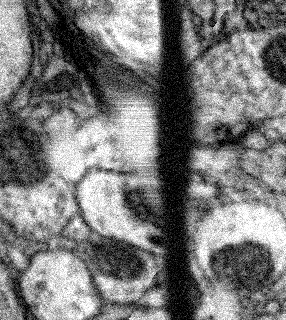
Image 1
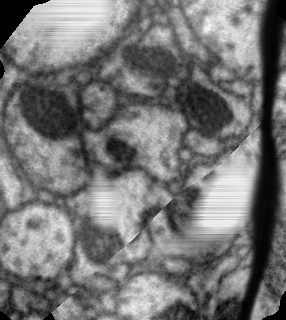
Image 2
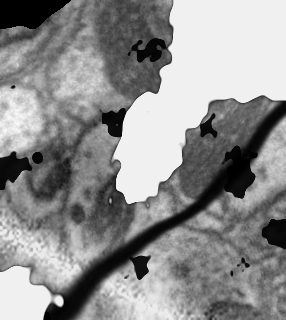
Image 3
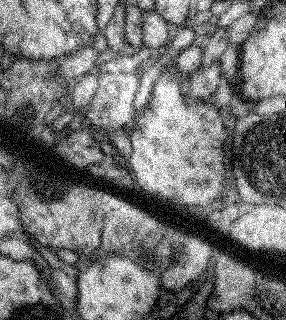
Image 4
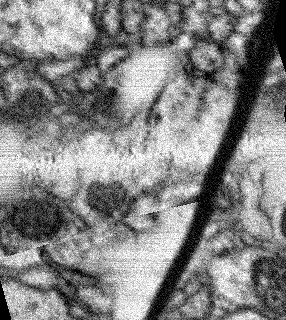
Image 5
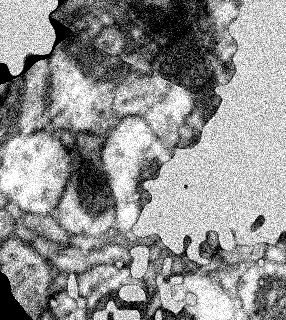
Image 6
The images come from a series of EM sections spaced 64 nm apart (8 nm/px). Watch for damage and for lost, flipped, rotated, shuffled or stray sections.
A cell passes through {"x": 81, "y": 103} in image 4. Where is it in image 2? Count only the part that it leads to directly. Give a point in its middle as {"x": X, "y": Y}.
{"x": 218, "y": 74}

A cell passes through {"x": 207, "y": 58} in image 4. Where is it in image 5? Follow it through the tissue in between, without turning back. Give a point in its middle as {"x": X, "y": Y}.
{"x": 221, "y": 26}

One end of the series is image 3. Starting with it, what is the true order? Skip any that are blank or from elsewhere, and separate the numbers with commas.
3, 1, 6, 2, 5, 4

